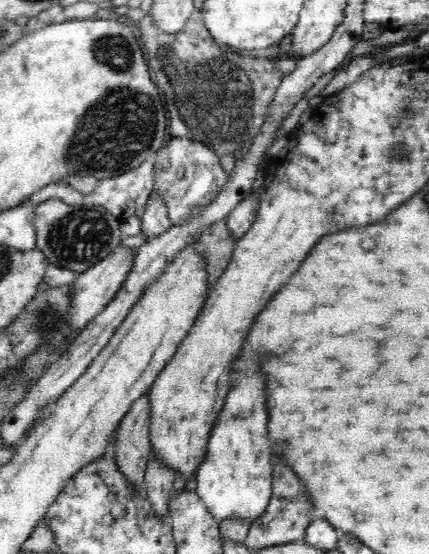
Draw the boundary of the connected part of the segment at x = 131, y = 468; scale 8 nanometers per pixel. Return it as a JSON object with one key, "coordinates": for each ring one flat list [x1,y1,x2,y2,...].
{"coordinates":[[150,392,140,396,130,412,120,420,118,446,110,450,114,454,120,472,140,490,146,484,146,466,152,450,150,438]]}

